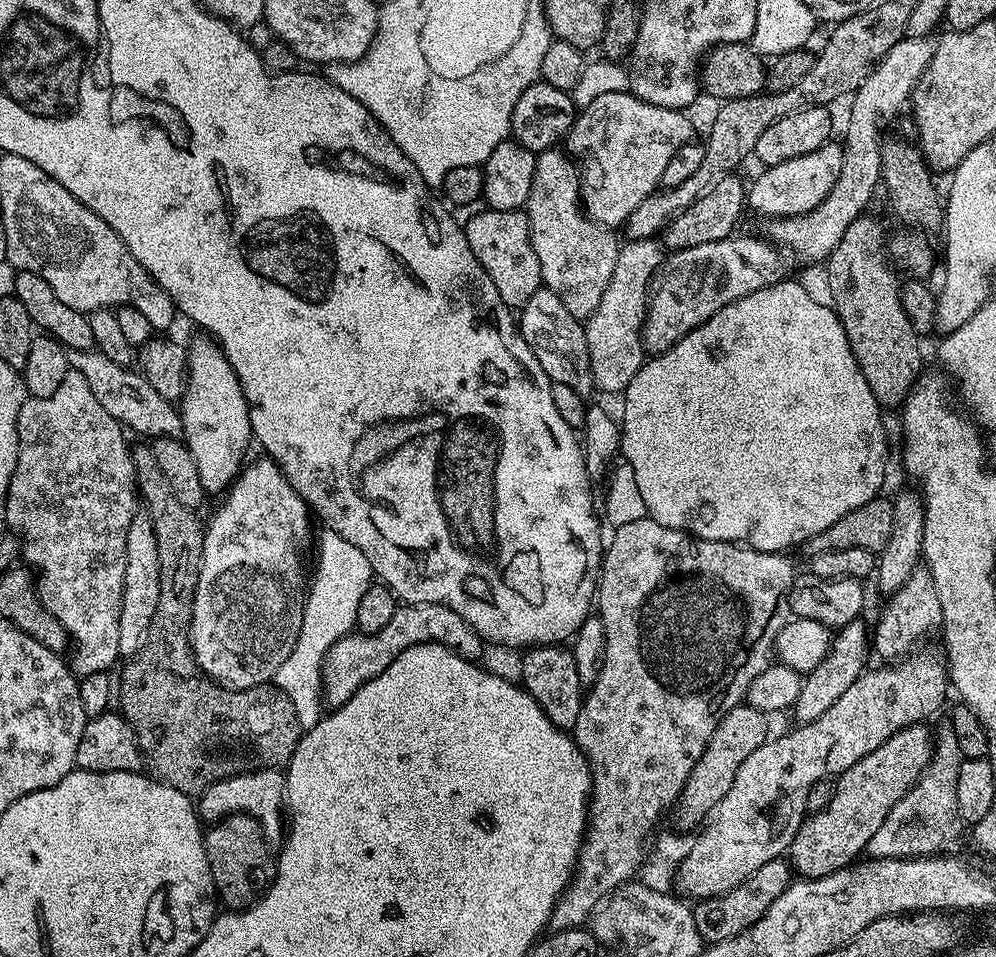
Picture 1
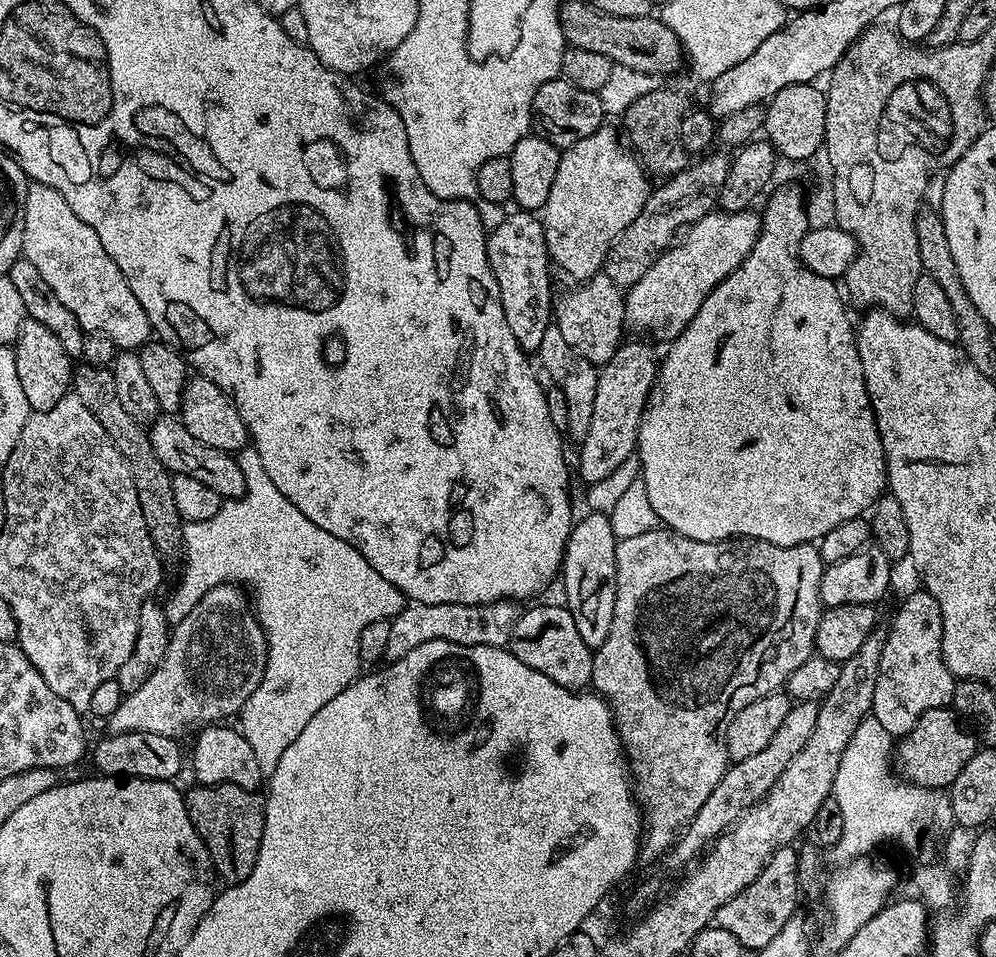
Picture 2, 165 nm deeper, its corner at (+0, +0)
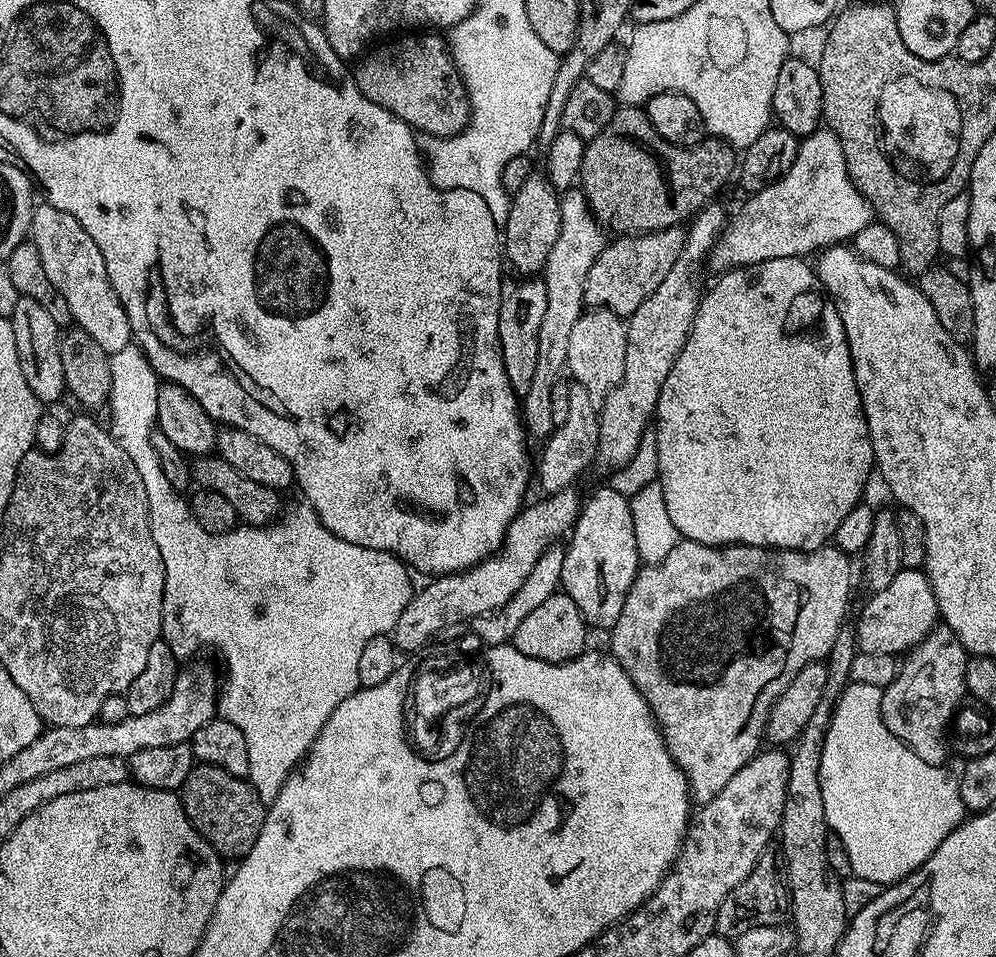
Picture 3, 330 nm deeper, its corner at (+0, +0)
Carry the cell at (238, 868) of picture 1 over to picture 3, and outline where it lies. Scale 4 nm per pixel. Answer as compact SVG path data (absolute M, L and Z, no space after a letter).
M196 762L190 774L186 774L186 782L179 788L178 795L190 822L221 858L236 862L250 854L254 842L258 842L258 834L262 834L266 801L245 777L226 774L226 770L218 766Z

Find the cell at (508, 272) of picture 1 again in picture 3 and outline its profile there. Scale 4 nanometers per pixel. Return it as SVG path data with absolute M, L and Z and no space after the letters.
M516 278L520 280L505 279L500 286L500 309L498 310L498 338L502 350L502 366L506 366L506 378L510 378L510 386L515 390L517 397L523 398L526 390L530 390L530 381L534 379L536 359L538 359L538 330L542 327L542 318L546 314L546 286L540 278Z

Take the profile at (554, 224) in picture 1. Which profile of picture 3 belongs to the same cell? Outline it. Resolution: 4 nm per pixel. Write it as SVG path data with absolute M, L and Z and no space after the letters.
M605 308L586 310L574 322L574 330L570 334L570 354L567 371L575 383L580 384L593 398L603 398L608 391L622 378L622 370L626 370L626 334L625 321Z

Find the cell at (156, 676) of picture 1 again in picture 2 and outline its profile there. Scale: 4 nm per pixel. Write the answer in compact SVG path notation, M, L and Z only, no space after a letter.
M77 363L72 370L71 391L82 402L86 402L86 410L98 418L102 430L114 442L114 450L122 454L122 458L130 466L130 478L134 478L134 490L138 490L138 506L142 506L142 518L146 518L146 530L150 530L150 538L161 557L168 558L181 551L184 539L182 521L178 514L178 506L174 506L173 473L158 462L158 454L154 454L154 446L150 446L148 428L141 421L130 418L130 413L122 407L114 386L114 374L111 367L100 364Z

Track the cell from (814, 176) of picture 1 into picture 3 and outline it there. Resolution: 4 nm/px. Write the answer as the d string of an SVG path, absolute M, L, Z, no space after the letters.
M770 258L770 262L747 264L744 268L725 271L721 276L724 277L709 292L707 289L701 295L686 346L682 346L682 354L678 354L658 394L654 435L658 446L658 482L666 497L666 510L681 537L699 544L753 544L759 548L813 552L816 548L825 547L835 537L838 522L842 522L842 518L846 518L846 514L861 503L863 496L860 495L868 484L868 475L874 472L872 443L854 378L846 330L842 330L842 318L838 318L834 302L821 286L813 265L807 259Z

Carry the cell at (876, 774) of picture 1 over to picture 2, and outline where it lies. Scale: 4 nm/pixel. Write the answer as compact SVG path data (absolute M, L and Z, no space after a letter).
M949 707L928 710L915 723L914 729L901 737L896 746L899 773L921 788L942 790L951 787L959 770L966 766L980 747L979 739L961 728L961 721Z

